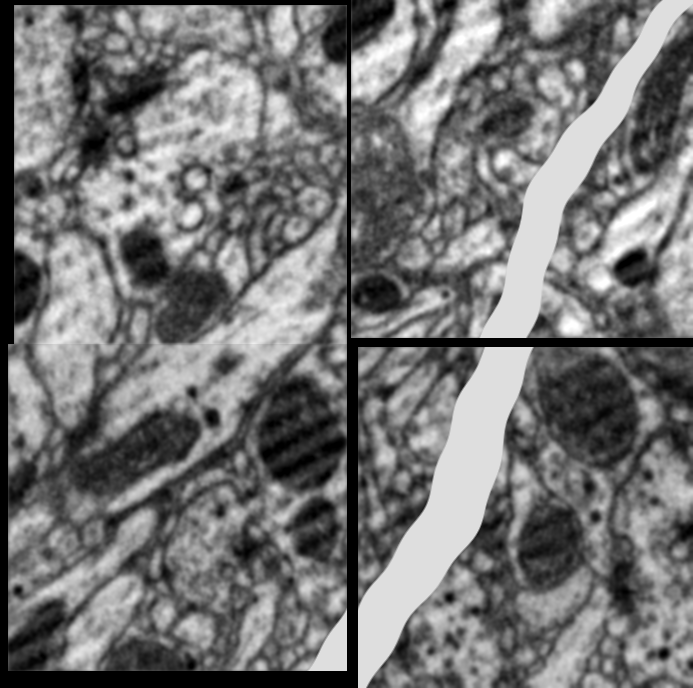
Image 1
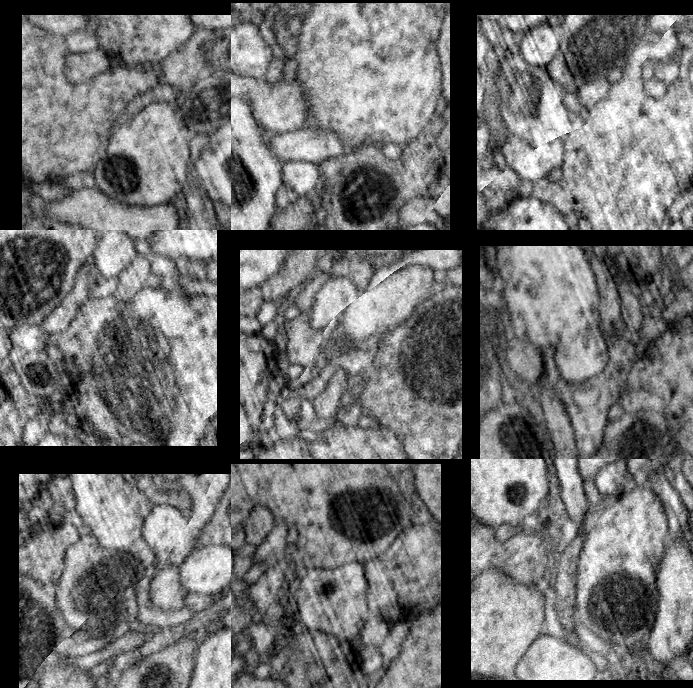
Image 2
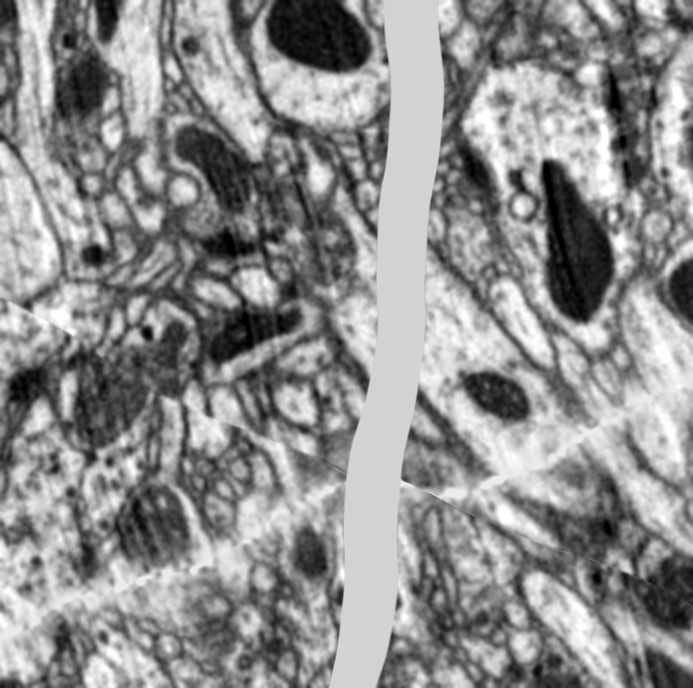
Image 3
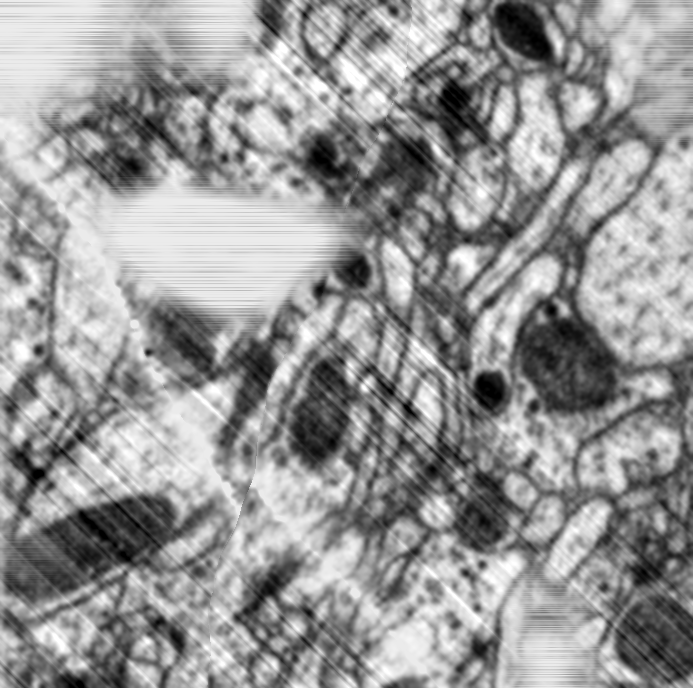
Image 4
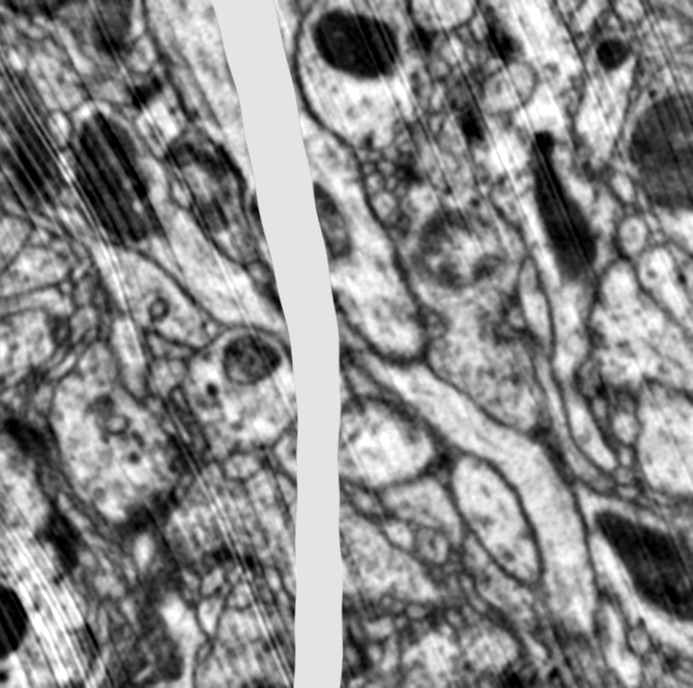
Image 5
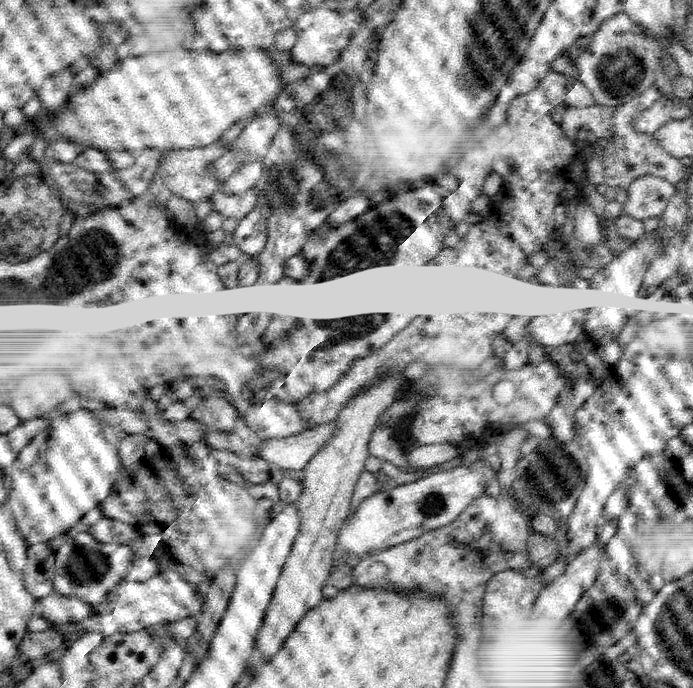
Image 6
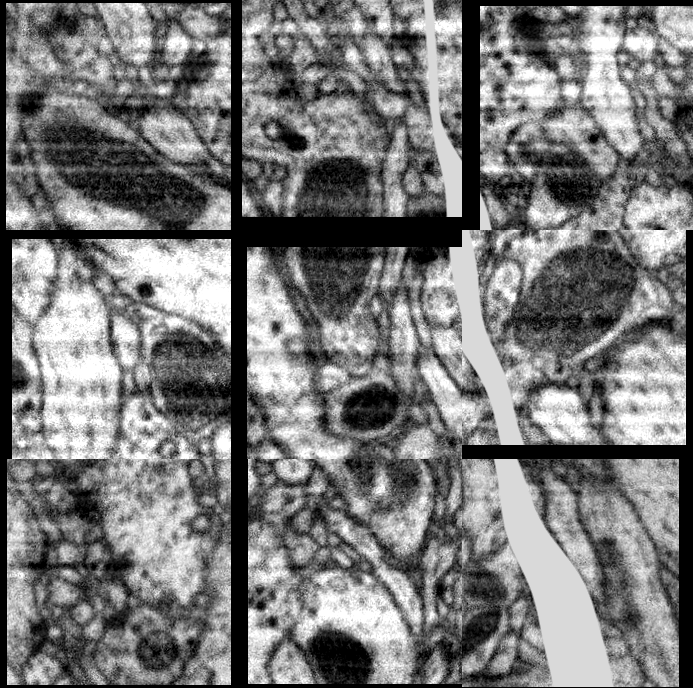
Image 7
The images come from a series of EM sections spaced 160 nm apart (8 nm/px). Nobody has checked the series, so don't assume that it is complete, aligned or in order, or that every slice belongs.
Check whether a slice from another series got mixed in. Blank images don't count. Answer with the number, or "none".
2

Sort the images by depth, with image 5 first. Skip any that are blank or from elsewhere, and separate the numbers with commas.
5, 3, 1, 7, 4, 6

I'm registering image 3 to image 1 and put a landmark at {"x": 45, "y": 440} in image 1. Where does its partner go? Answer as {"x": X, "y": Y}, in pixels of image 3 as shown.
{"x": 690, "y": 474}

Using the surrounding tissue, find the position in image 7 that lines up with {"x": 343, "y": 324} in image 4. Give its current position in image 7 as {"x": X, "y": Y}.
{"x": 347, "y": 358}

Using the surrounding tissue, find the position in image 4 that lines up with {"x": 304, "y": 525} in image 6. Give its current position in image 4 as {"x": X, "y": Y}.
{"x": 488, "y": 264}

